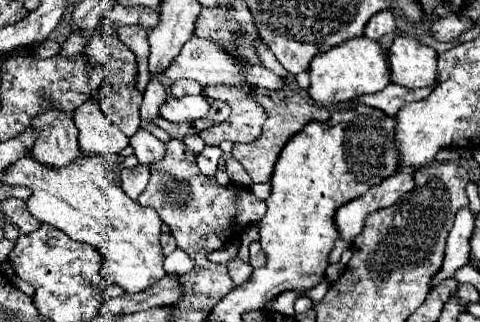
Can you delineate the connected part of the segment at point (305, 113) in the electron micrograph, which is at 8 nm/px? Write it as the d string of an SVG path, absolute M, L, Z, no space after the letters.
M283 88L283 90L277 90L277 92L259 90L259 94L255 92L255 100L259 100L259 104L265 108L265 114L267 114L267 122L263 126L263 134L255 142L235 144L233 146L233 156L251 174L253 182L269 182L271 174L273 174L275 160L277 160L281 148L285 146L285 142L293 134L297 134L307 122L311 122L311 120L327 120L331 116L331 112L327 108L323 108L323 106L317 106L307 96L303 96L301 92L295 92L291 88Z

